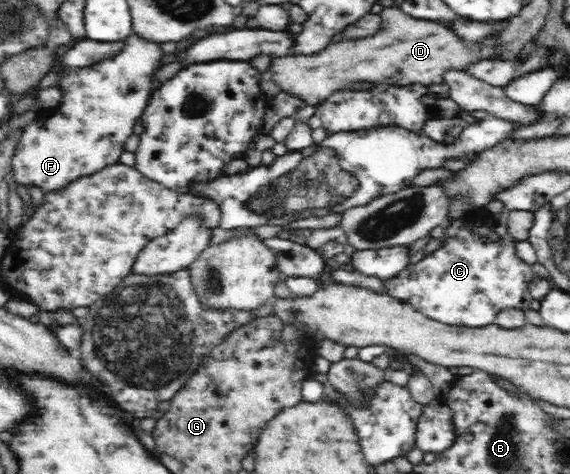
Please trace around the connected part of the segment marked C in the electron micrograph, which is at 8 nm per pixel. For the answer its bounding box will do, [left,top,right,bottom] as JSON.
[382,217,536,326]

